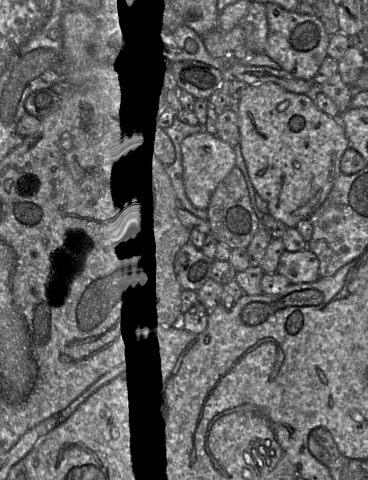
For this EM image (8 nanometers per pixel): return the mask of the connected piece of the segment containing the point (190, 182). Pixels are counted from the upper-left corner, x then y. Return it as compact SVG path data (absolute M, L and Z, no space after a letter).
M196 135L181 144L180 152L186 196L195 208L206 210L215 188L235 168L232 148L208 135Z

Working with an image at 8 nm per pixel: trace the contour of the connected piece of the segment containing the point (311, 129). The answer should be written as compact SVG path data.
M274 84L246 86L234 112L238 132L237 148L256 193L268 204L268 214L289 228L295 227L301 220L310 220L342 173L340 162L350 143L341 121L320 112L311 94L288 93Z

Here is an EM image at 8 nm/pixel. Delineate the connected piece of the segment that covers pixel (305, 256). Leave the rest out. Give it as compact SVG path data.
M310 250L284 251L280 256L277 272L292 284L314 282L320 278L319 260Z

